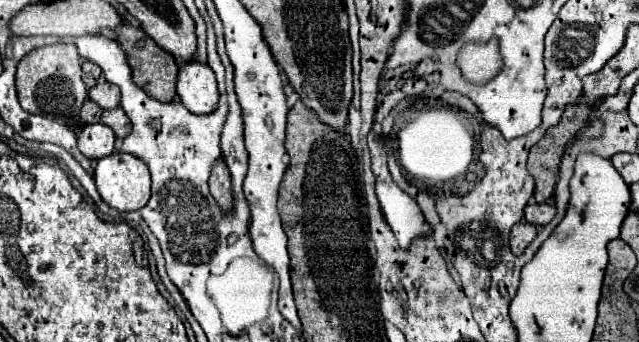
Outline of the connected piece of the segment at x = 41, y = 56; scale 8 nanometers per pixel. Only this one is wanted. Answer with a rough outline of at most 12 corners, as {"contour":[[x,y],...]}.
{"contour":[[74,44],[26,54],[16,72],[20,106],[84,126],[86,86]]}

